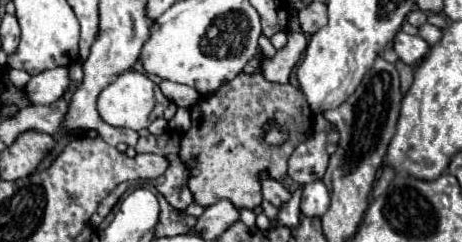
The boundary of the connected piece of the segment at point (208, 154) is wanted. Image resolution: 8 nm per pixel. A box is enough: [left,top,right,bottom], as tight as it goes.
[180,73,312,209]

